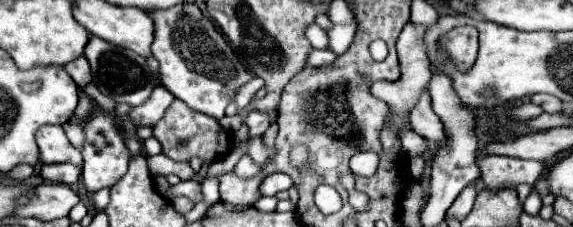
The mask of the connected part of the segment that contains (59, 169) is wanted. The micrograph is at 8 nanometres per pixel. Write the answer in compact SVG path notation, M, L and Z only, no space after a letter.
M42 164L40 178L44 182L60 182L60 184L76 184L80 176L80 168L72 164Z

